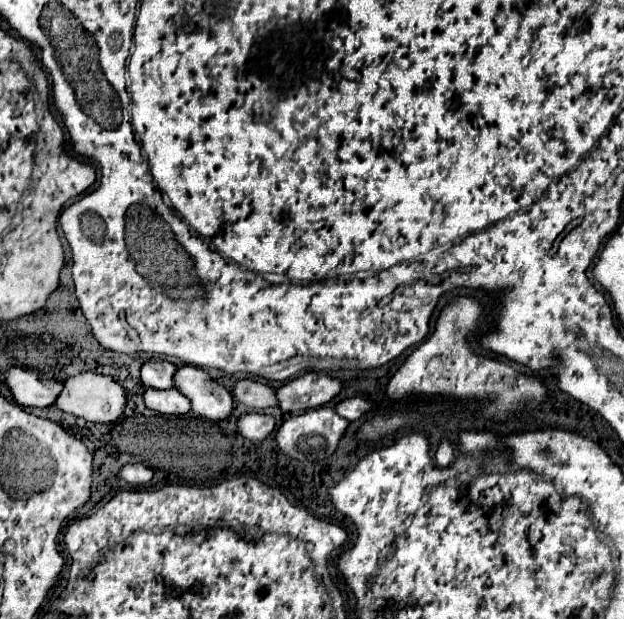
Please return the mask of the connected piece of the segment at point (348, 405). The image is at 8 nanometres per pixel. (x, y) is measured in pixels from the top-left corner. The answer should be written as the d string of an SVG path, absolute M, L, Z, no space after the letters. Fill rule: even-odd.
M352 397L352 399L344 399L336 405L336 413L348 421L356 421L360 419L364 413L368 413L370 409L374 409L372 403L360 399L360 397Z

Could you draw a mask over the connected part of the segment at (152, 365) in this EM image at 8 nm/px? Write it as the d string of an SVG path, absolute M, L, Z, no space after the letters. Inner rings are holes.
M150 359L142 365L140 369L140 377L142 383L146 387L154 387L154 389L170 389L174 387L172 375L174 375L174 365L170 361L164 359Z

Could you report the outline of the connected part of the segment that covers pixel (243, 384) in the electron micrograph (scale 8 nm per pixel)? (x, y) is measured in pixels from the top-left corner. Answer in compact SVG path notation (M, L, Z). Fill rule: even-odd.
M238 379L232 387L232 395L234 395L234 399L238 399L240 403L244 403L246 407L252 407L252 409L266 409L266 407L274 407L278 403L274 389L270 389L264 383L252 381L252 379Z

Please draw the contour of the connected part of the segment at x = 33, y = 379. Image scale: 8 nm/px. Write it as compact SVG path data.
M10 365L6 369L4 383L8 385L12 397L26 407L48 407L56 401L62 389L62 383L18 365Z

